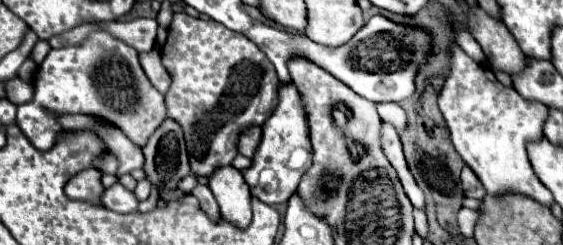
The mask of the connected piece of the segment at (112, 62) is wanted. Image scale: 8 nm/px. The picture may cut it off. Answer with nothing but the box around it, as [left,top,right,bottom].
[17,33,167,151]

